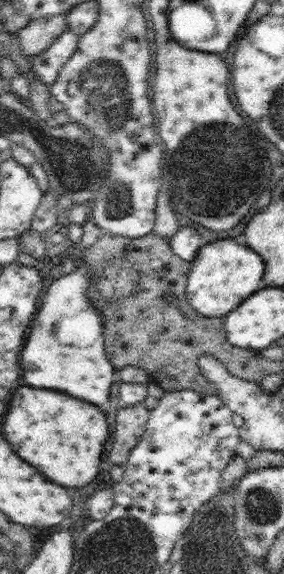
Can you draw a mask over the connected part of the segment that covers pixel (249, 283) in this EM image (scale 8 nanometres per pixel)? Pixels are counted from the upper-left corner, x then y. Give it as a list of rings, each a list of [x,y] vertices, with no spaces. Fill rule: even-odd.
[[[218,239],[210,245],[203,243],[188,272],[188,301],[201,315],[211,318],[226,316],[258,289],[264,269],[264,259],[256,251],[236,243],[234,239]]]

